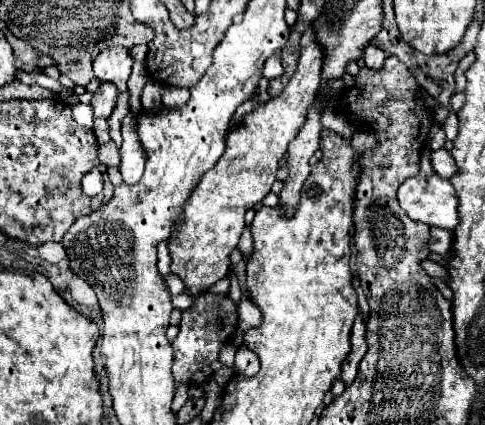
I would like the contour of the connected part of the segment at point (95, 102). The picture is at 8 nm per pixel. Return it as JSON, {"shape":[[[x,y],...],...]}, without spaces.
{"shape":[[[103,82],[91,100],[95,118],[109,118],[113,106],[115,106],[115,100],[117,100],[117,88],[111,82]]]}

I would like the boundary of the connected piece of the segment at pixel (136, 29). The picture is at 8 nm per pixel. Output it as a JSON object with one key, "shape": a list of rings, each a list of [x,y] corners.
{"shape":[[[133,18],[133,44],[147,44],[153,38],[153,30],[145,24],[137,24]]]}

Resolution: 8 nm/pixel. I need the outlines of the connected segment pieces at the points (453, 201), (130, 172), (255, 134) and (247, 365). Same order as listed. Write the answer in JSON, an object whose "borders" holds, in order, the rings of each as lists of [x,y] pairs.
{"borders":[[[[429,156],[421,158],[421,172],[411,178],[405,180],[399,186],[399,204],[401,208],[407,212],[407,216],[411,220],[417,222],[425,222],[429,226],[437,226],[437,228],[445,228],[445,230],[455,230],[459,224],[459,214],[457,214],[457,202],[459,198],[455,196],[455,188],[451,188],[449,180],[443,180],[441,176],[437,176],[431,168]]],[[[127,114],[121,120],[121,134],[123,134],[123,144],[119,148],[121,152],[121,176],[125,184],[137,184],[143,176],[143,166],[145,166],[145,152],[143,146],[139,144],[139,138],[135,136],[135,120],[139,114]]],[[[309,28],[301,36],[297,70],[289,78],[283,94],[271,98],[265,106],[257,106],[251,114],[245,116],[243,124],[229,132],[225,154],[215,164],[215,168],[203,174],[199,186],[195,192],[191,192],[187,206],[183,206],[183,220],[175,224],[175,232],[171,232],[169,240],[171,274],[181,278],[185,284],[185,294],[199,296],[207,292],[217,280],[227,276],[231,268],[229,254],[237,248],[245,228],[245,212],[271,192],[279,160],[287,152],[289,142],[305,124],[307,110],[315,102],[321,82],[321,66],[323,52],[315,40],[313,28]]],[[[239,346],[235,356],[235,368],[243,376],[255,376],[259,372],[259,358],[247,346]]]]}

